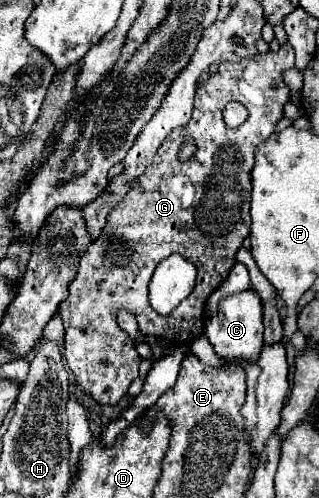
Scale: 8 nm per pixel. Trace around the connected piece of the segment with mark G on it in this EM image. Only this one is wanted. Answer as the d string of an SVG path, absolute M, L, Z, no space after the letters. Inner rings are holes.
M283 43L279 51L269 51L265 55L255 55L253 59L241 59L237 63L221 63L215 73L209 75L207 81L197 83L195 91L195 105L193 117L185 129L175 129L167 135L163 145L159 147L149 171L135 179L131 191L115 205L115 209L107 215L107 225L101 231L101 237L95 239L85 255L81 257L77 277L69 287L69 297L59 305L59 313L65 323L65 359L75 373L81 389L89 391L93 399L99 403L117 405L117 401L127 393L131 381L139 375L141 357L135 351L135 341L119 329L115 313L117 309L125 307L131 309L133 315L159 315L149 303L149 279L161 263L161 259L169 257L171 253L183 255L191 261L199 275L195 289L183 301L187 307L177 307L169 315L161 317L145 317L145 329L151 329L153 335L169 335L169 339L179 339L179 343L189 343L195 337L203 335L203 305L205 299L213 289L217 289L229 275L231 267L235 265L235 253L241 249L245 237L249 235L249 203L251 203L251 169L255 149L275 131L275 125L283 119L283 105L289 101L289 87L283 81L283 73L295 65L295 53L289 43ZM229 101L239 101L247 111L249 117L237 129L229 129L223 121L223 109ZM191 135L197 141L197 153L191 161L181 163L177 159L177 151L181 147L181 137ZM223 195L223 205L215 201Z

